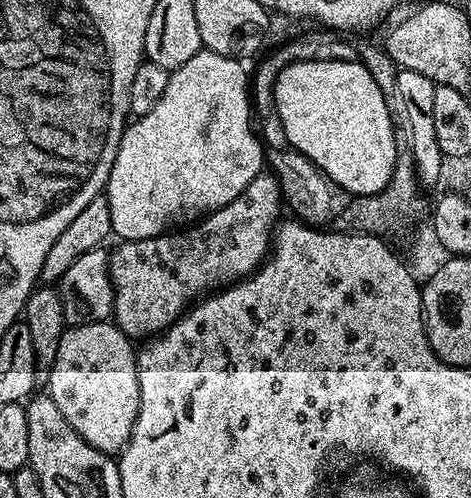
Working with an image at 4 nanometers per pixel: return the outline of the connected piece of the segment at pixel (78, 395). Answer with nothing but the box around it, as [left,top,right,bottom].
[48,321,140,453]

